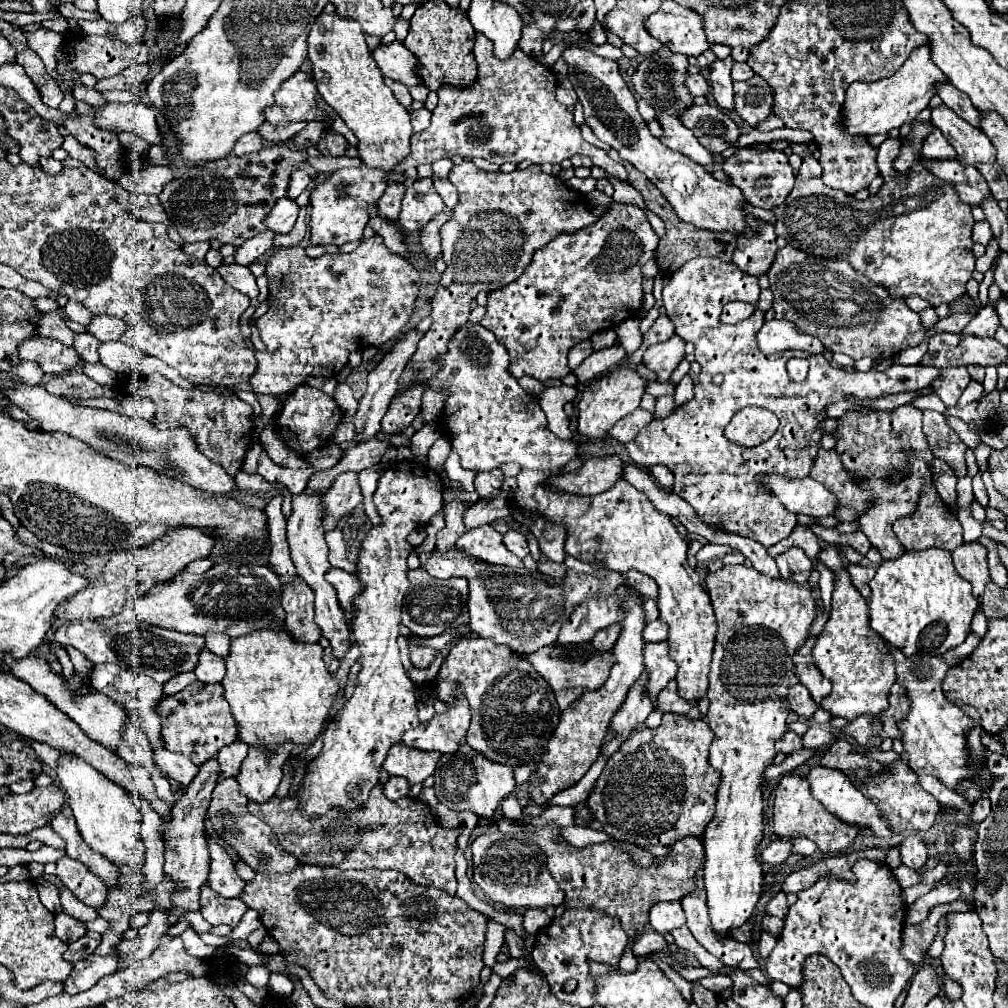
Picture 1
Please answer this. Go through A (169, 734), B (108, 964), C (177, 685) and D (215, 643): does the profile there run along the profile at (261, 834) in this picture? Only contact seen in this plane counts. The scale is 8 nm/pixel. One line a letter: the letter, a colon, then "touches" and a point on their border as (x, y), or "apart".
A: apart
B: apart
C: apart
D: apart

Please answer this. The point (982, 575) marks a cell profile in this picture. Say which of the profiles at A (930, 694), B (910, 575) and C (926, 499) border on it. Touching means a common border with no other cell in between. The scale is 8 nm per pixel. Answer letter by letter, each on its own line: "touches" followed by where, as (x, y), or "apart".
A: apart
B: touches (963, 578)
C: touches (958, 546)

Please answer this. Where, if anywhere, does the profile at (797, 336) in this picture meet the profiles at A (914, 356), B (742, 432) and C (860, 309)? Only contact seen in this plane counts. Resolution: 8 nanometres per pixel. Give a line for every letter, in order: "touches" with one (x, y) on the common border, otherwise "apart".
A: apart
B: apart
C: touches (802, 330)

